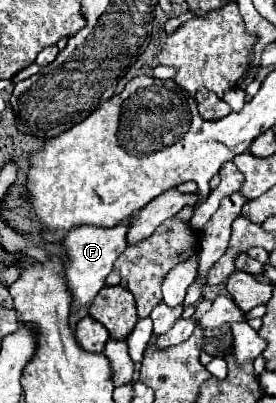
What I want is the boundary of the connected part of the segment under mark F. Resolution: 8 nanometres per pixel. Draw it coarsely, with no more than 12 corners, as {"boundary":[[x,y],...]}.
{"boundary":[[130,219],[64,241],[72,307],[90,305],[128,247]]}

